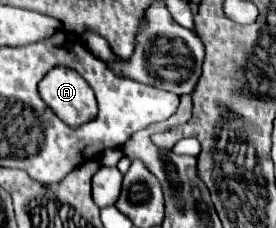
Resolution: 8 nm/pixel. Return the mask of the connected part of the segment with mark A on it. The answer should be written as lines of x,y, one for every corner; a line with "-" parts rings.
51,69
39,83
39,93
69,127
79,127
97,115
97,101
91,87
73,69

